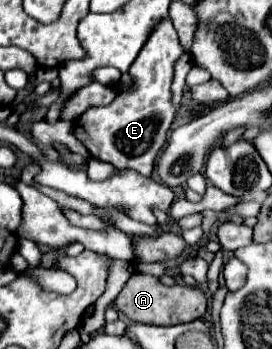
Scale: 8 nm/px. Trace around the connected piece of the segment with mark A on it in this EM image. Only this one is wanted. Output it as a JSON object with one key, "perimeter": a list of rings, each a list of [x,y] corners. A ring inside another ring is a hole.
{"perimeter":[[[131,275],[129,281],[125,283],[123,291],[117,295],[115,305],[131,319],[137,323],[171,326],[177,323],[189,323],[205,315],[207,309],[207,297],[201,289],[197,287],[187,287],[187,285],[173,285],[165,287],[159,283],[157,277],[153,275]],[[163,319],[163,321],[155,321]]]}

